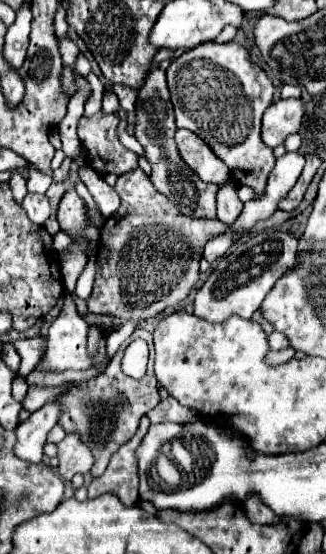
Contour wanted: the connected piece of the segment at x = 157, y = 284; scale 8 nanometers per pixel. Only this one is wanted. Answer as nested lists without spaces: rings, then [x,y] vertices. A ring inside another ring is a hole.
[[[134,169],[126,175],[118,177],[116,193],[120,195],[120,209],[102,225],[100,243],[96,249],[96,257],[100,259],[100,269],[96,271],[94,289],[88,299],[88,309],[98,315],[112,315],[120,319],[140,321],[150,319],[170,307],[176,307],[180,301],[188,297],[192,287],[198,281],[200,265],[186,265],[202,259],[202,251],[210,237],[218,237],[218,233],[228,233],[230,229],[218,219],[190,219],[174,207],[166,195],[158,193],[152,181],[144,175],[142,169]]]

